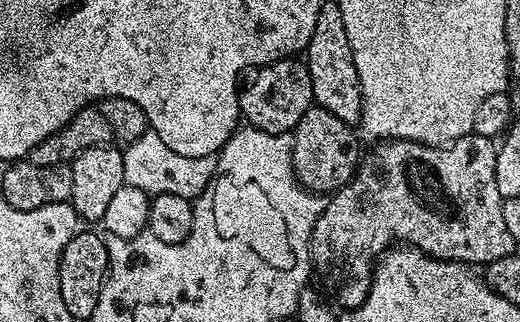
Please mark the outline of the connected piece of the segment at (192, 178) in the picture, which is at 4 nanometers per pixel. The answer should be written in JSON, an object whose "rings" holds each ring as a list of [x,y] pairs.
{"rings":[[[151,128],[144,131],[142,137],[134,143],[127,145],[123,153],[124,183],[141,189],[150,196],[166,193],[195,201],[216,173],[216,156],[203,155],[202,158],[191,158],[177,154],[170,146],[166,146],[158,132]]]}

